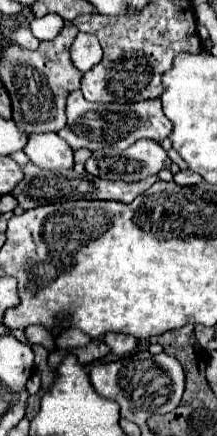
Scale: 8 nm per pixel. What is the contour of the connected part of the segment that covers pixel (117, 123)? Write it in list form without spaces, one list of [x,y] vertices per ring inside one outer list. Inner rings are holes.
[[[73,91],[67,97],[67,125],[57,133],[63,137],[71,149],[91,149],[97,151],[101,147],[117,147],[127,149],[139,139],[153,139],[163,141],[171,135],[173,123],[163,115],[161,101],[149,99],[136,103],[125,103],[125,105],[113,105],[113,103],[89,103],[81,91]]]

